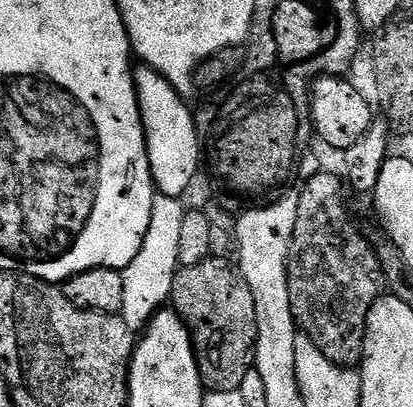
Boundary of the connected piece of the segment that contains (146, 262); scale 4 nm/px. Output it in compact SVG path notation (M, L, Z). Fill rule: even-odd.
M156 195L153 202L153 214L149 218L149 230L141 242L141 250L137 250L137 258L129 262L127 268L122 269L125 282L125 302L123 303L122 318L133 330L146 329L156 312L160 311L170 301L171 287L175 281L175 274L179 271L179 247L181 246L181 222L185 211L184 201L178 196Z

